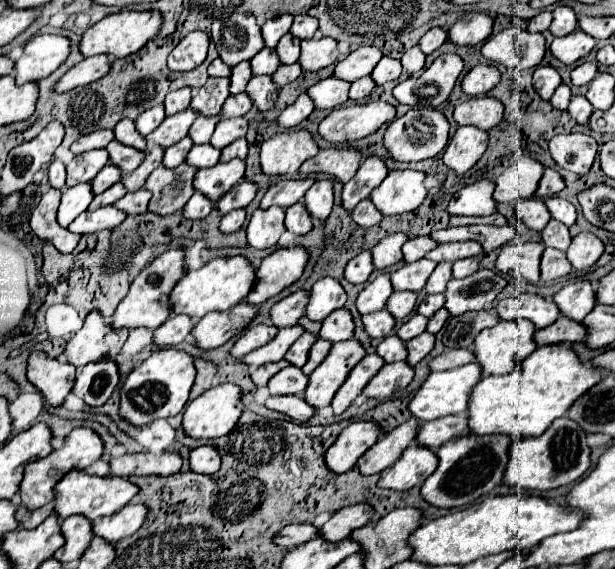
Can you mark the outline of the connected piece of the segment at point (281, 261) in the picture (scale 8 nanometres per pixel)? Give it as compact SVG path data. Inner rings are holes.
M298 246L280 248L274 254L266 256L256 268L256 284L252 286L252 292L244 302L260 306L268 298L280 294L284 288L288 288L302 276L306 260L306 250Z

